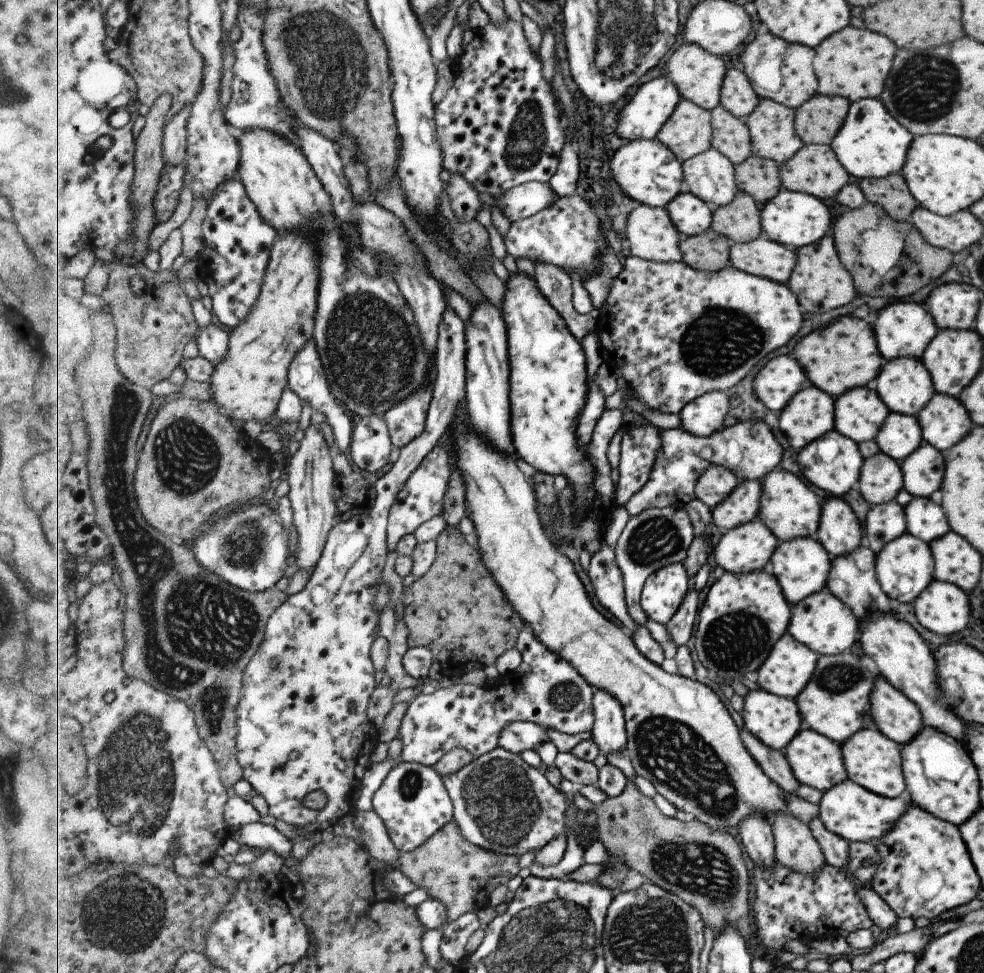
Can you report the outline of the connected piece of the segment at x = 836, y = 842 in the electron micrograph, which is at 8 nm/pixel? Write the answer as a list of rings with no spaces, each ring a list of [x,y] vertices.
[[[818,816],[809,822],[809,826],[815,835],[826,864],[840,871],[845,871],[848,865],[848,846],[850,842],[829,832],[818,819]]]

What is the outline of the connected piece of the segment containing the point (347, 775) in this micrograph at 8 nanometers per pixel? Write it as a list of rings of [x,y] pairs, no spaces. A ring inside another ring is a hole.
[[[447,307],[444,310],[443,318],[440,320],[439,325],[439,338],[438,347],[436,348],[436,368],[435,368],[435,380],[434,380],[434,397],[428,412],[427,428],[425,432],[417,437],[413,442],[410,442],[406,447],[403,447],[400,451],[400,456],[393,464],[391,470],[386,472],[381,479],[377,481],[376,489],[378,492],[378,499],[376,505],[372,508],[372,512],[368,515],[352,518],[348,521],[340,522],[338,525],[334,525],[331,529],[330,535],[326,547],[324,548],[322,559],[318,562],[318,566],[314,568],[310,579],[305,585],[304,589],[295,595],[291,595],[287,602],[284,602],[271,616],[270,622],[266,628],[266,638],[261,643],[257,654],[250,662],[250,666],[243,677],[242,686],[242,702],[238,706],[238,727],[240,728],[238,734],[238,761],[244,770],[244,779],[247,780],[252,788],[261,795],[265,800],[264,806],[267,808],[267,812],[271,814],[275,819],[281,819],[284,822],[292,824],[299,832],[296,836],[302,836],[309,838],[313,842],[313,846],[331,841],[333,837],[349,837],[359,844],[363,844],[364,836],[360,826],[356,823],[357,808],[353,805],[351,795],[356,790],[356,787],[361,783],[362,778],[369,768],[372,767],[372,752],[374,748],[378,746],[377,742],[380,741],[380,731],[376,726],[373,726],[374,721],[369,720],[367,716],[367,706],[369,706],[369,698],[373,696],[377,682],[375,682],[375,665],[372,659],[372,648],[375,640],[382,634],[381,632],[381,618],[378,611],[378,595],[380,594],[380,586],[378,583],[383,583],[383,570],[385,570],[385,564],[387,564],[388,553],[388,523],[390,518],[390,510],[395,504],[396,498],[402,489],[405,488],[409,477],[415,474],[415,471],[421,466],[422,460],[445,438],[449,437],[451,422],[455,420],[455,410],[457,406],[463,402],[465,398],[465,384],[467,382],[467,339],[466,339],[466,324],[459,318],[459,314],[451,307]],[[313,790],[323,790],[326,794],[327,802],[326,806],[322,810],[311,810],[303,804],[305,796]]]

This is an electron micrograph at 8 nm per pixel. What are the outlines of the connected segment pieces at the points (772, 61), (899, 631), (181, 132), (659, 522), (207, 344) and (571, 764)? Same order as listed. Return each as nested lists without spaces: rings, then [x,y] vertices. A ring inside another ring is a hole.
[[[762,28],[747,42],[739,58],[746,75],[753,82],[755,92],[758,92],[762,99],[776,100],[792,109],[798,109],[817,94],[815,49],[810,46],[789,44],[783,38]]]
[[[877,611],[866,616],[866,619],[858,621],[858,636],[862,652],[870,656],[875,664],[878,665],[878,674],[887,682],[891,683],[896,689],[899,689],[911,702],[914,702],[922,714],[922,724],[939,732],[948,734],[956,741],[964,742],[963,731],[966,724],[960,718],[957,718],[949,708],[945,708],[938,703],[937,682],[934,677],[935,661],[932,655],[932,647],[924,641],[917,632],[906,621],[895,617],[894,612],[884,613]]]
[[[193,106],[181,109],[167,124],[164,136],[164,155],[167,165],[185,164],[188,151],[188,125]]]
[[[676,506],[651,507],[629,518],[616,546],[617,562],[622,570],[626,588],[626,603],[637,625],[648,623],[649,615],[642,607],[642,590],[646,580],[659,569],[673,563],[683,563],[695,540],[691,518],[684,508]]]
[[[215,324],[201,327],[195,336],[199,354],[212,363],[222,361],[229,350],[230,334]]]
[[[571,751],[559,753],[555,764],[563,778],[579,784],[597,785],[600,779],[600,769],[593,762],[577,758]]]

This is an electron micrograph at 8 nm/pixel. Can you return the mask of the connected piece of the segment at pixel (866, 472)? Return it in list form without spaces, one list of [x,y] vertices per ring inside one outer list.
[[[881,451],[863,460],[857,488],[865,502],[876,505],[894,500],[903,488],[903,474],[898,463]]]

